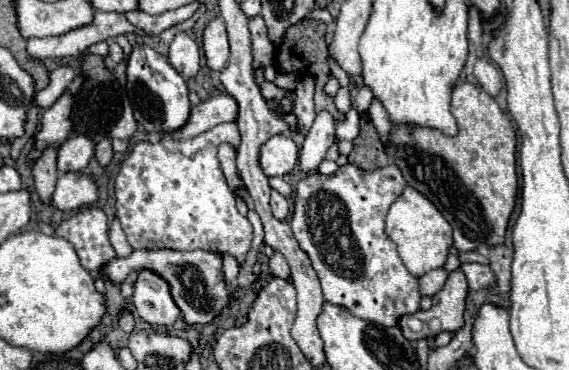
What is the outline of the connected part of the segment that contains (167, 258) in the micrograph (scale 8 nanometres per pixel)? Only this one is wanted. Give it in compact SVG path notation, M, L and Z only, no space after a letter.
M134 250L132 256L128 258L116 258L108 262L102 268L104 278L108 278L114 284L120 284L126 280L126 276L134 268L144 268L144 270L156 270L160 278L164 278L170 286L172 298L176 306L180 308L184 320L188 324L208 324L212 318L216 318L230 302L230 292L224 284L224 272L218 272L218 254L208 252L208 250L190 250L190 252L180 252L180 250Z

